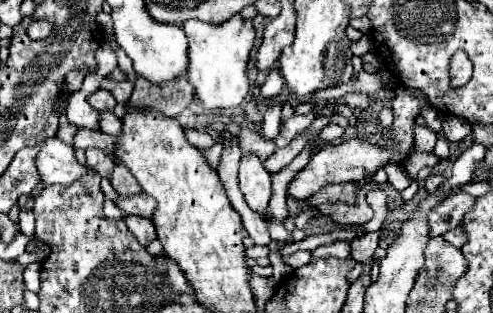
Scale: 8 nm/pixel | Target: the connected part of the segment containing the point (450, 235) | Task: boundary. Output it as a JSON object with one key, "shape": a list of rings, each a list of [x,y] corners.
{"shape":[[[455,227],[455,229],[447,231],[447,233],[443,235],[443,239],[445,239],[445,241],[449,241],[449,243],[453,243],[453,245],[455,245],[455,247],[459,247],[459,249],[469,241],[467,233],[463,231],[463,227]]]}

